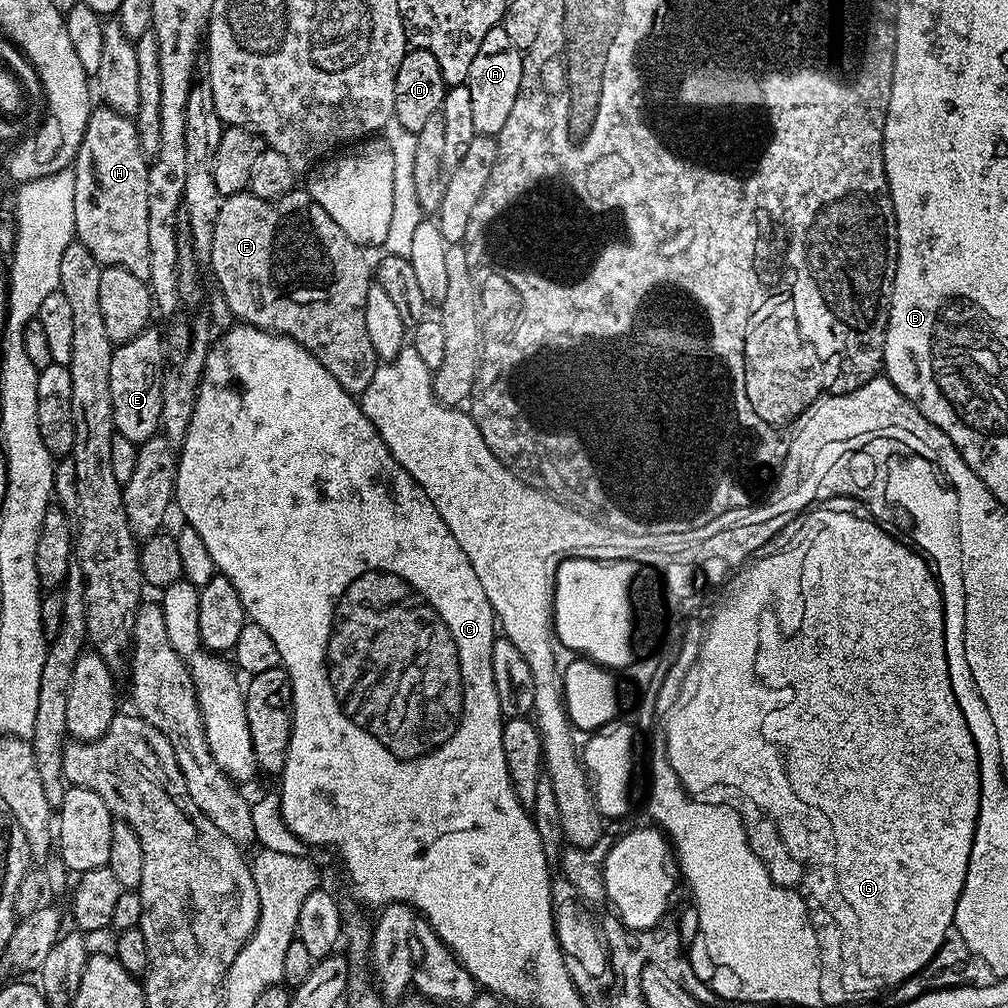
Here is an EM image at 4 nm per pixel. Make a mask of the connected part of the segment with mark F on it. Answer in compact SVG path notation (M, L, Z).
M245 190L221 199L218 222L214 222L214 246L210 269L212 268L213 274L216 275L216 284L224 295L225 306L236 315L237 321L251 324L253 328L261 328L263 332L288 336L301 344L307 352L314 354L314 358L318 358L318 362L322 362L322 366L326 366L326 370L334 374L338 386L342 386L350 393L359 394L366 390L366 386L370 386L370 378L374 378L378 367L376 351L374 346L370 346L370 334L366 334L366 294L368 287L374 282L374 272L370 267L370 260L368 264L367 258L364 257L364 252L365 249L361 245L355 244L350 238L346 238L346 234L342 234L338 222L334 222L334 218L330 218L330 214L326 214L326 210L318 206L318 202L311 200L307 191L293 190L287 192L281 200L263 200Z

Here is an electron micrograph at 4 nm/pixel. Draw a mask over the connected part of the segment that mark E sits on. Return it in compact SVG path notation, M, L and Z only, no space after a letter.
M155 326L144 329L142 334L115 345L110 358L110 394L112 395L112 422L115 431L122 438L130 438L137 446L161 431L162 382L166 375L164 368L166 340Z

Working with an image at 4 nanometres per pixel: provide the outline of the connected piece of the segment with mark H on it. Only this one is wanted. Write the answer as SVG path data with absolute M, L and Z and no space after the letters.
M93 107L74 165L75 239L94 254L101 266L122 266L122 270L130 270L130 274L146 282L150 278L150 237L146 227L148 166L149 161L140 149L135 123L110 107Z

